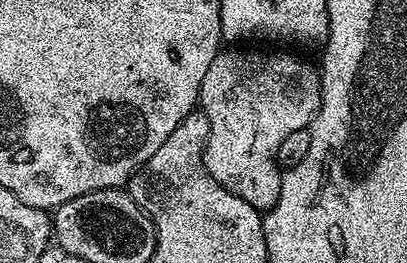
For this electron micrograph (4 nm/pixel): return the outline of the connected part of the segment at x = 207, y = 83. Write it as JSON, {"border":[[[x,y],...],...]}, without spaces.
{"border":[[[225,48],[203,76],[199,108],[207,116],[207,172],[227,192],[259,211],[270,210],[281,195],[277,165],[279,144],[290,132],[306,129],[321,106],[321,76],[316,65],[293,54],[260,54],[249,48]]]}

